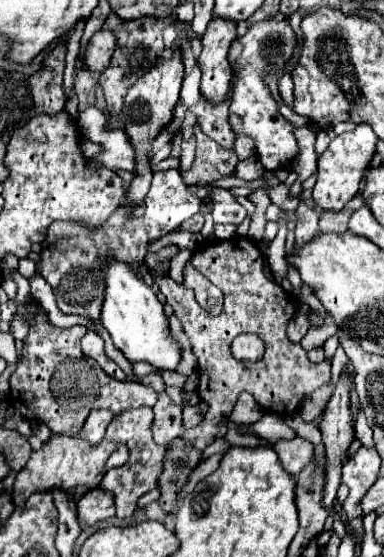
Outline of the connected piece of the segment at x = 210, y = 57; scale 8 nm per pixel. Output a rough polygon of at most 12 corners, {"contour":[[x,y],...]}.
{"contour":[[214,18],[198,56],[200,90],[222,102],[232,78],[228,50],[234,22]]}

